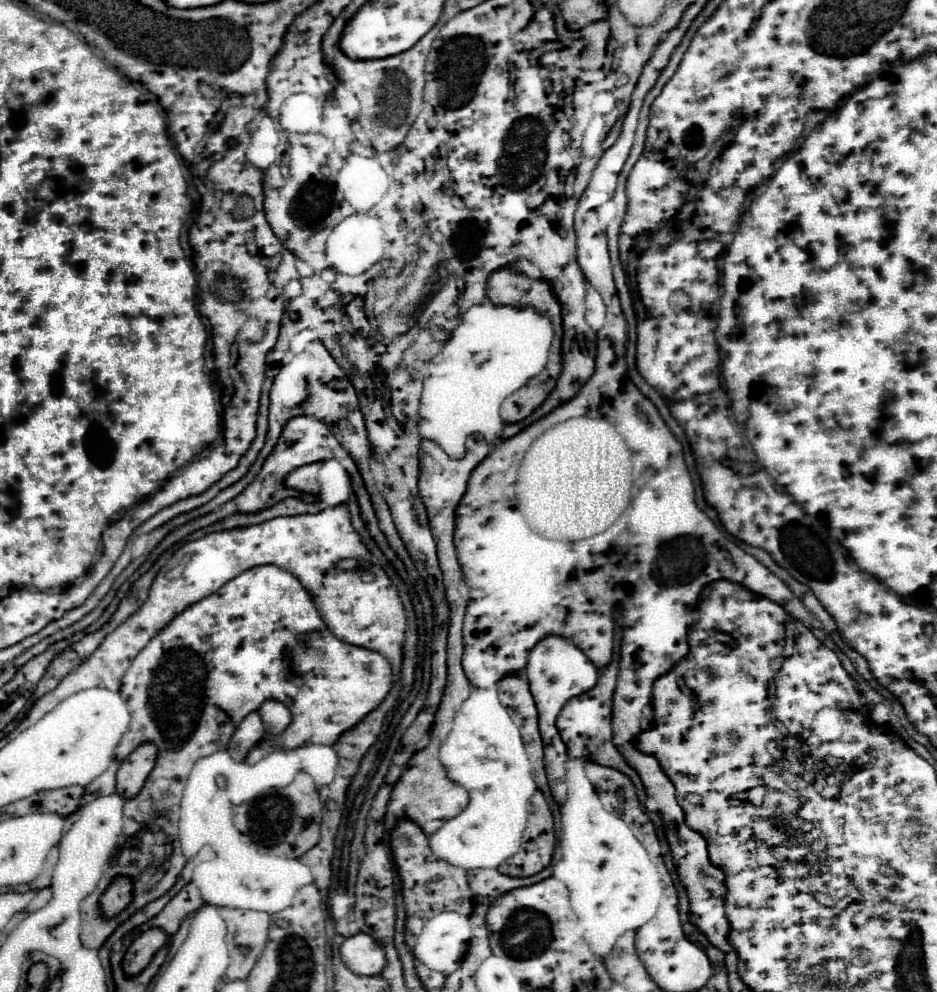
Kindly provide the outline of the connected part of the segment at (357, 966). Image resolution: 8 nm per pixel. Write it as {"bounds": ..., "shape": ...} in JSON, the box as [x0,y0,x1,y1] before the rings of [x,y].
{"bounds":[340,934,386,976],"shape":[[[356,934],[346,938],[340,946],[340,956],[354,974],[364,976],[380,974],[386,964],[382,946],[370,934]]]}

